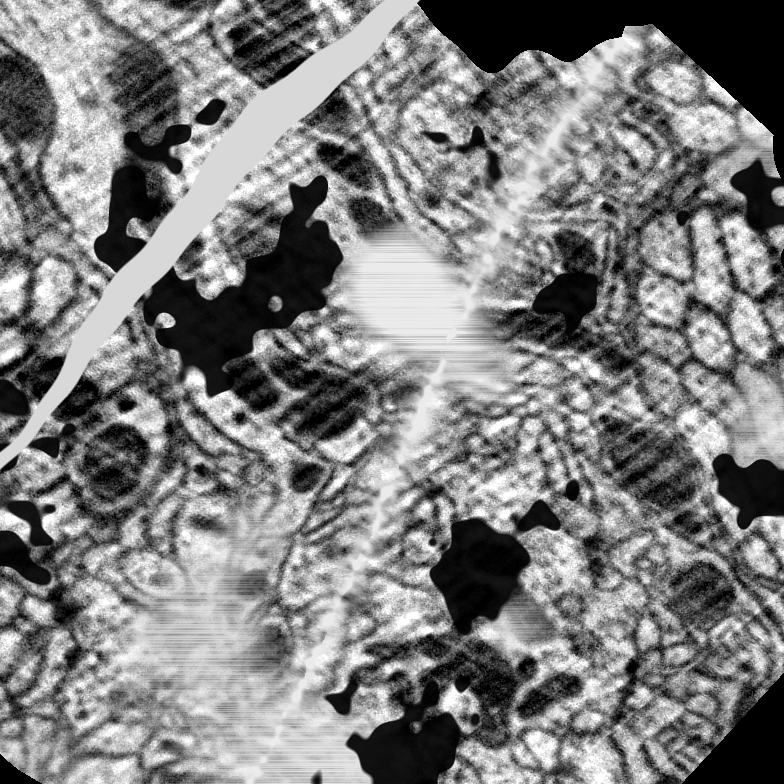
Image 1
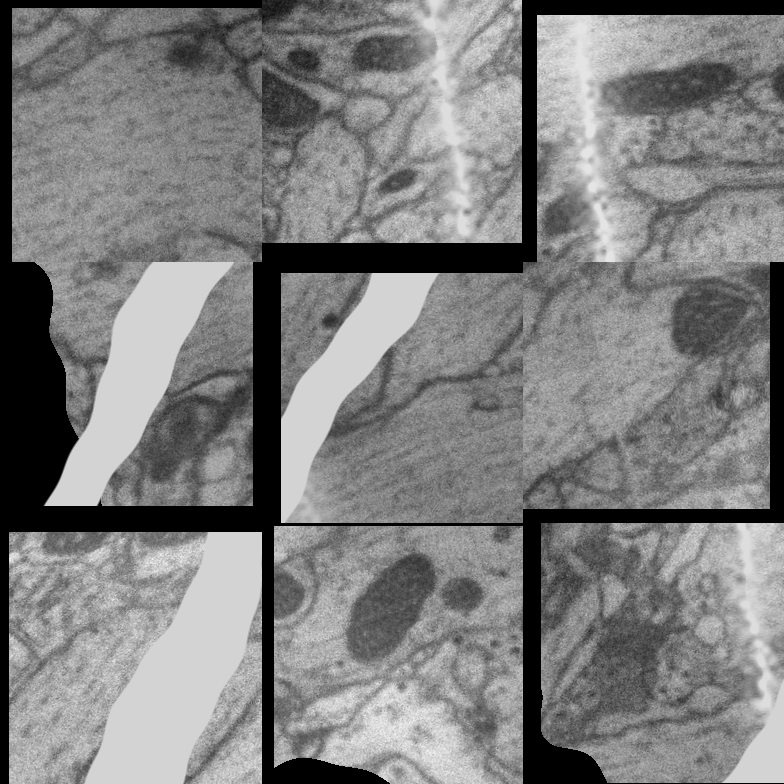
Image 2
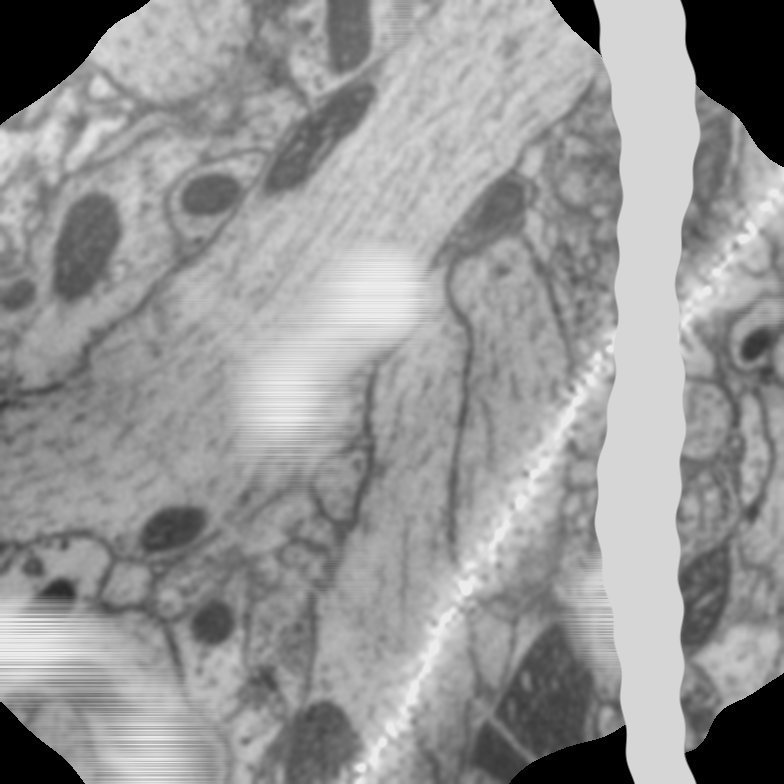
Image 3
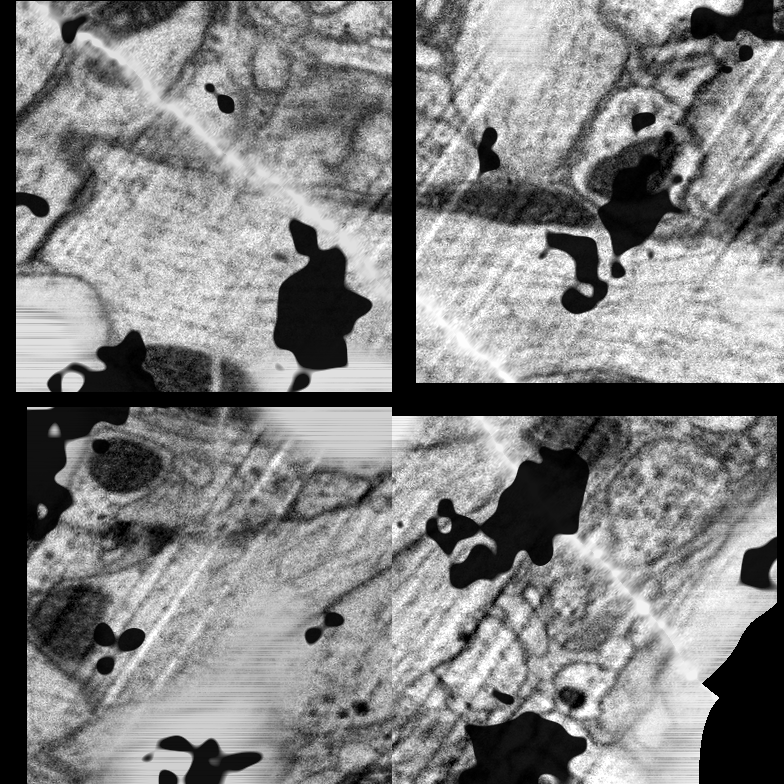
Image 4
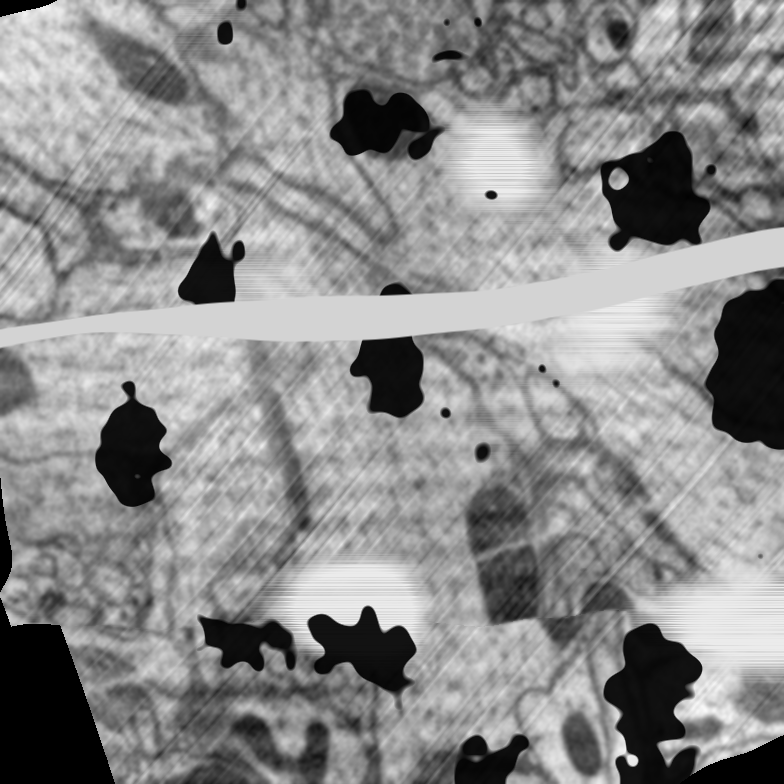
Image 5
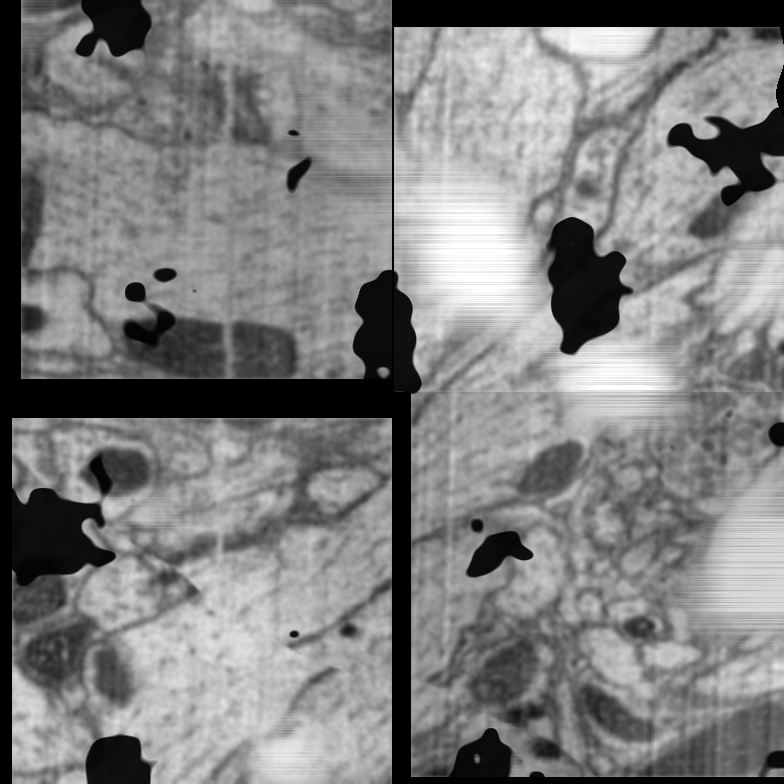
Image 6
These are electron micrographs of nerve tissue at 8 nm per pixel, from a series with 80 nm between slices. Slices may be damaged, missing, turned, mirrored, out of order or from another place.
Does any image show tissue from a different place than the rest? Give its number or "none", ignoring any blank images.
1

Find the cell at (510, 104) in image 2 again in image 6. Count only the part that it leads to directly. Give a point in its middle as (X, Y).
(541, 569)

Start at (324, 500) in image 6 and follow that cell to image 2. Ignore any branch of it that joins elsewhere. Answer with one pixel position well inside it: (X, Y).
(27, 13)

